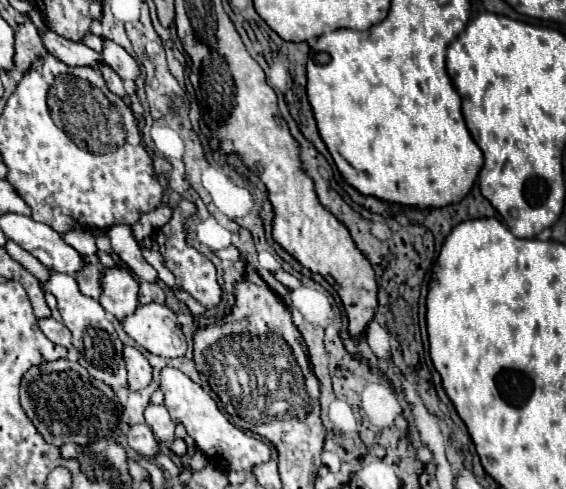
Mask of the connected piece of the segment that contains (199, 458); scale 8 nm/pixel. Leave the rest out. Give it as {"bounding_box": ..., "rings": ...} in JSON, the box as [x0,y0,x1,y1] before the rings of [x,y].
{"bounding_box":[181,449,208,471],"rings":[[[199,449],[196,450],[192,457],[184,454],[181,456],[181,461],[183,464],[188,464],[194,471],[200,471],[208,464],[206,456]]]}

